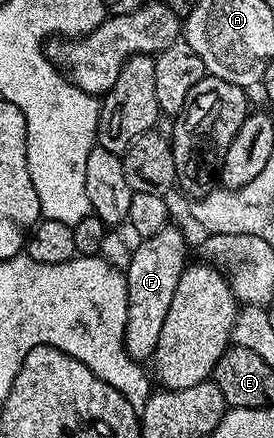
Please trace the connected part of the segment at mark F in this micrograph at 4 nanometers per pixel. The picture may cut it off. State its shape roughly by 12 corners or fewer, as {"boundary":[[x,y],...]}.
{"boundary":[[175,225],[132,246],[126,355],[153,356],[179,275]]}

